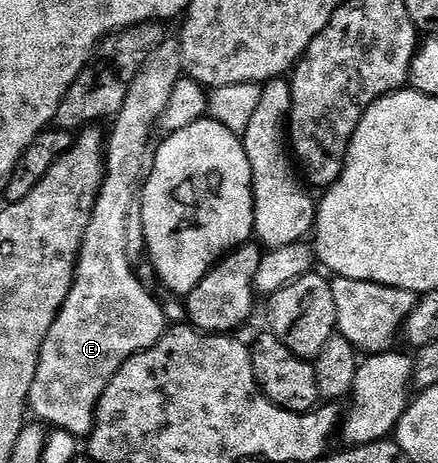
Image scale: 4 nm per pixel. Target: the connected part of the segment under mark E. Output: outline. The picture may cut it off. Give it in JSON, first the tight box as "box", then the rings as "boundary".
{"box":[28,38,184,437],"boundary":[[[165,38],[148,54],[148,60],[126,93],[126,101],[122,101],[122,109],[114,116],[112,132],[107,132],[104,180],[94,201],[90,225],[86,225],[86,237],[76,262],[76,280],[72,282],[70,293],[42,345],[38,373],[34,373],[34,385],[28,398],[31,414],[49,428],[65,430],[77,437],[91,435],[92,426],[96,423],[96,406],[102,393],[106,393],[106,385],[110,385],[114,373],[118,373],[118,369],[122,369],[130,357],[150,349],[164,336],[166,318],[162,303],[144,288],[143,281],[132,268],[135,267],[134,260],[126,253],[126,221],[130,213],[137,210],[138,196],[143,192],[144,182],[152,171],[152,127],[154,131],[154,126],[170,101],[170,93],[174,93],[174,85],[178,85],[184,74],[184,58],[179,42],[175,38]]]}

